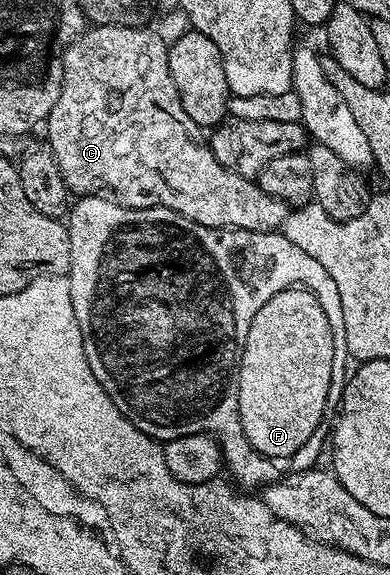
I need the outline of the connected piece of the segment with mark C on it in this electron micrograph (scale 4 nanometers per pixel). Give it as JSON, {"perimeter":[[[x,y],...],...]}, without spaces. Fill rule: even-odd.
{"perimeter":[[[96,25],[90,26],[81,36],[73,41],[65,50],[63,61],[63,85],[59,93],[59,101],[55,109],[51,109],[47,120],[49,127],[49,139],[47,146],[52,149],[57,164],[61,167],[63,181],[69,186],[74,196],[84,197],[87,195],[100,195],[108,197],[120,207],[134,207],[135,209],[147,209],[148,207],[166,207],[175,213],[195,221],[199,225],[208,227],[238,227],[248,231],[277,231],[283,220],[290,213],[290,208],[285,202],[275,196],[268,196],[260,188],[257,181],[252,178],[235,173],[219,163],[213,156],[213,150],[209,148],[208,142],[203,138],[199,130],[199,124],[191,121],[187,113],[183,113],[183,101],[179,101],[179,93],[175,89],[175,81],[171,81],[171,69],[169,68],[169,43],[161,40],[153,31],[148,31],[148,26],[124,27],[123,25]]]}

